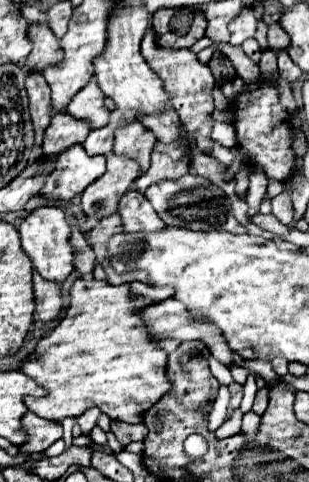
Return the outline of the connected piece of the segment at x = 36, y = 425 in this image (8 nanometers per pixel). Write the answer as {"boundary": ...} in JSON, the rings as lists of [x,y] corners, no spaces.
{"boundary":[[[31,411],[25,413],[25,417],[21,419],[21,425],[25,429],[25,437],[29,437],[29,441],[25,441],[25,445],[19,445],[21,453],[45,451],[51,443],[55,443],[57,439],[63,437],[63,429],[57,421],[41,419]]]}

